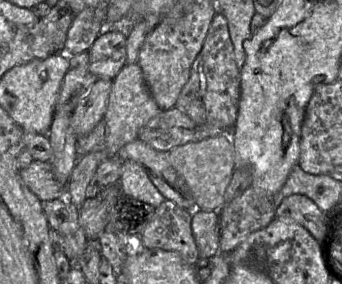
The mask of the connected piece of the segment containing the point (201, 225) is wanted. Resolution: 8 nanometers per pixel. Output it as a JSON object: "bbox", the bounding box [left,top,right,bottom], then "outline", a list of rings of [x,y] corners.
{"bbox":[192,211,219,259],"outline":[[[192,211],[192,233],[199,252],[199,258],[211,259],[219,251],[218,211]]]}

